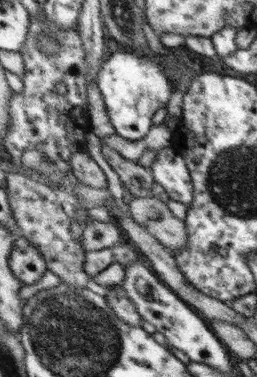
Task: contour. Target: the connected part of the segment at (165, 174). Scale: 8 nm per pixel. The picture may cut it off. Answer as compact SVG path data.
M170 147L161 149L159 153L149 168L157 184L165 189L171 200L190 205L194 188L185 162Z

